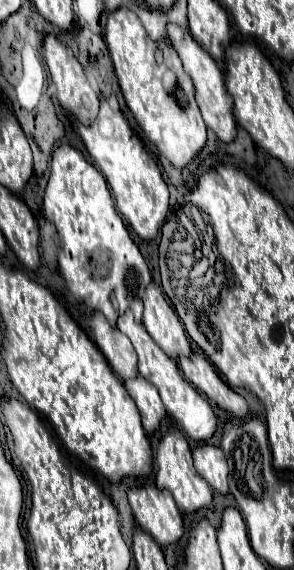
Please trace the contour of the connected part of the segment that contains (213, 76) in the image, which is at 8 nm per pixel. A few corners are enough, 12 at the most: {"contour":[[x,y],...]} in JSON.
{"contour":[[174,23],[170,45],[194,81],[208,129],[236,137],[232,97],[208,53]]}

